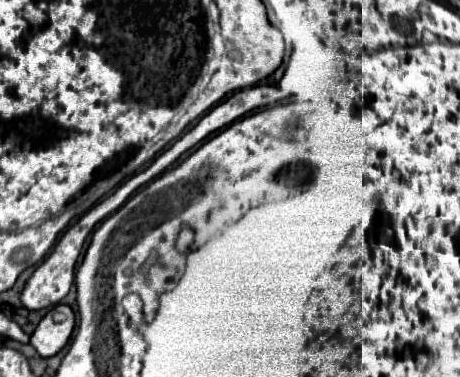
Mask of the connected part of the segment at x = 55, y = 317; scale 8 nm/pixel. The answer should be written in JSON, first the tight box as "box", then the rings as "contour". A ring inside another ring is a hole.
{"box":[30,304,74,358],"contour":[[[58,304],[36,326],[30,344],[38,350],[42,358],[50,358],[66,346],[72,330],[74,330],[72,308],[66,304]]]}

